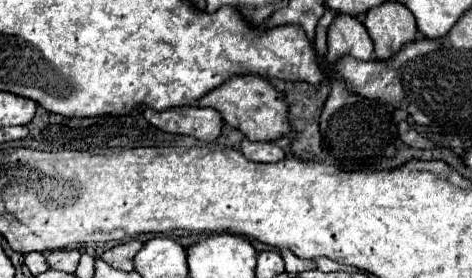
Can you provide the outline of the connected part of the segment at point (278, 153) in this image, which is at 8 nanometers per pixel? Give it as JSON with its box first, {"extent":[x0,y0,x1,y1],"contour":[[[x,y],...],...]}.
{"extent":[241,139,285,163],"contour":[[[249,139],[241,141],[241,153],[249,161],[257,161],[257,163],[275,163],[285,157],[283,149],[277,147],[275,143],[251,143]]]}

